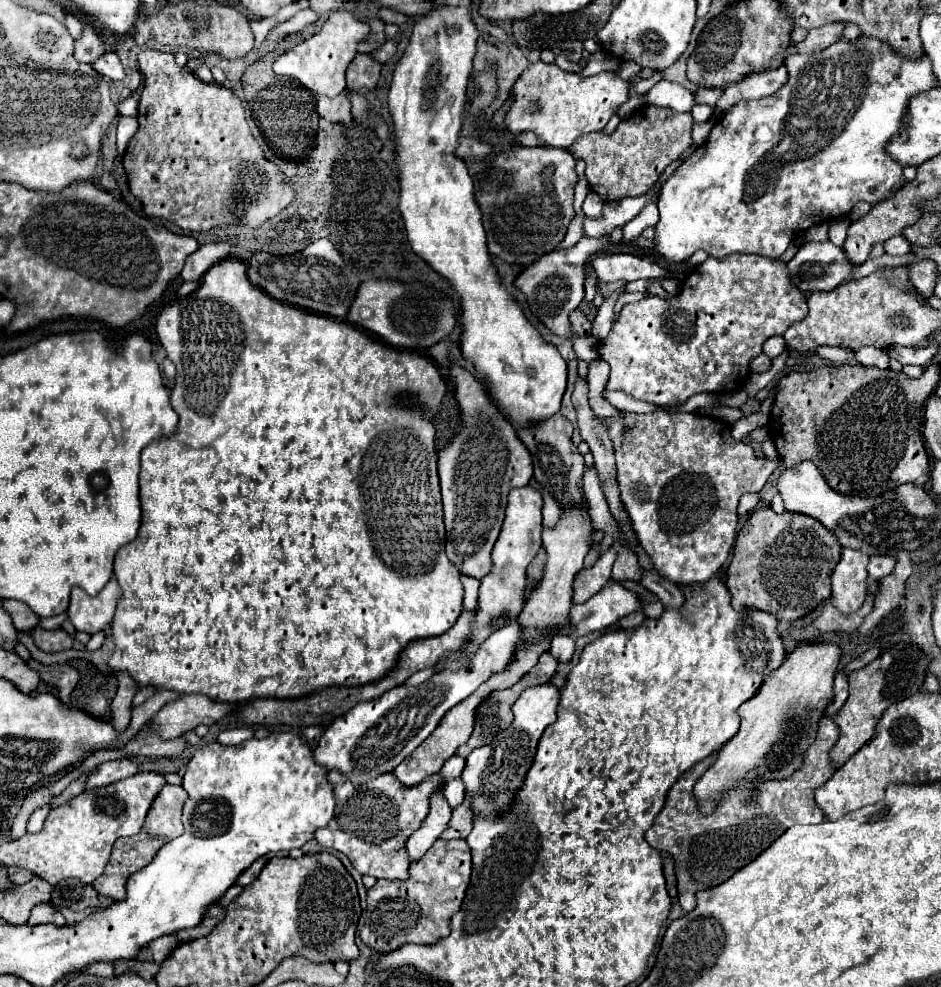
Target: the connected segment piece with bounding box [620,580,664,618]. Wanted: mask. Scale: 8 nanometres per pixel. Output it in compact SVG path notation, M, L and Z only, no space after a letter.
M620 580L620 584L626 588L626 590L632 590L634 594L638 594L638 598L642 600L642 612L648 616L648 618L658 618L664 610L662 602L652 594L648 592L640 582L634 582L634 580Z

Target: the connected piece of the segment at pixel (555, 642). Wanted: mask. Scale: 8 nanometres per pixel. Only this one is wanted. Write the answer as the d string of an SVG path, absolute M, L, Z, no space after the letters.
M556 636L552 638L550 650L548 650L558 662L568 662L574 654L574 638L572 636Z

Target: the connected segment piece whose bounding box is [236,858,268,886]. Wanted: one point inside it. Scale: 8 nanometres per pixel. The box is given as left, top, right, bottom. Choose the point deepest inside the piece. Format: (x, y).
(251, 874)

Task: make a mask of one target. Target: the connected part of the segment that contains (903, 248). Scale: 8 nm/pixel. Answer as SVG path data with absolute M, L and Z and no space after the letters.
M898 234L898 236L890 238L890 240L886 240L886 244L884 244L886 252L892 254L892 256L904 256L906 252L910 252L910 246L912 246L912 244L910 244L908 238L902 236L902 234Z

